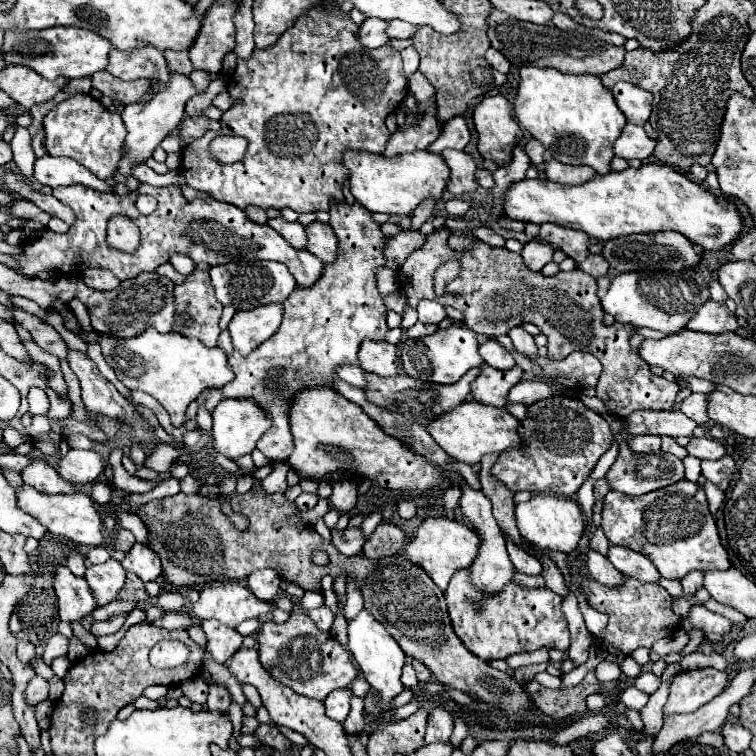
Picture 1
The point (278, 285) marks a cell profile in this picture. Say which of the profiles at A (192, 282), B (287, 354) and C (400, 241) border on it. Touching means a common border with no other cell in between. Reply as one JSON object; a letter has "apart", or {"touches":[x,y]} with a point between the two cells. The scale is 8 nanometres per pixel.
{"A":{"touches":[214,289]},"B":{"touches":[289,294]},"C":"apart"}

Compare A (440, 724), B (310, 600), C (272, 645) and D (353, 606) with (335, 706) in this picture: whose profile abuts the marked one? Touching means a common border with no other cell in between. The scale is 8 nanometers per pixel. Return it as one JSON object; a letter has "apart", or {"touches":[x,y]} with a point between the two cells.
{"A":"apart","B":"apart","C":{"touches":[336,689]},"D":"apart"}

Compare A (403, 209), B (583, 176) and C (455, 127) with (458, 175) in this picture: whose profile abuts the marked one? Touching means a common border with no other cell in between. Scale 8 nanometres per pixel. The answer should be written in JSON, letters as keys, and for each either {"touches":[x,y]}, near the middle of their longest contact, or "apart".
{"A":{"touches":[449,170]},"B":"apart","C":{"touches":[453,149]}}

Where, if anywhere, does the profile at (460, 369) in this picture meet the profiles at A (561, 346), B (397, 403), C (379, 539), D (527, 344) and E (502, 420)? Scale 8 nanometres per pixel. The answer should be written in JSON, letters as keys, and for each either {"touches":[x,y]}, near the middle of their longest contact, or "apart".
{"A":{"touches":[471,330]},"B":{"touches":[440,383]},"C":"apart","D":"apart","E":"apart"}

